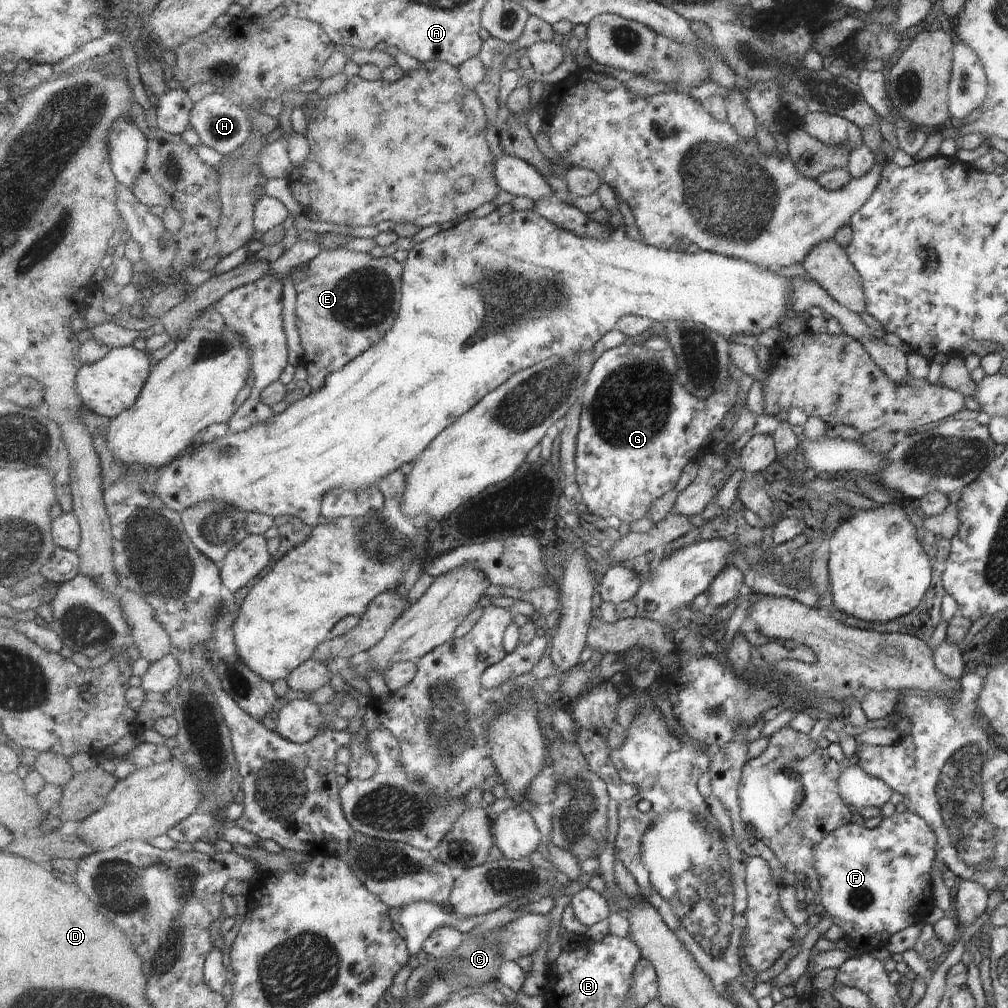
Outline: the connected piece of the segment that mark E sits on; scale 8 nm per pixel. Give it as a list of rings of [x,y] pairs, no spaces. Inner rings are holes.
[[[337,249],[323,251],[306,263],[306,267],[296,270],[296,326],[300,337],[303,356],[301,363],[307,372],[307,382],[316,391],[326,384],[326,378],[343,370],[360,354],[374,347],[396,324],[401,308],[401,295],[404,286],[404,264],[394,257],[374,258],[369,253]]]

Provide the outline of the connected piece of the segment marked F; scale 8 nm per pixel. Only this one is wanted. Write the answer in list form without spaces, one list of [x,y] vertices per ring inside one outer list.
[[[909,811],[893,813],[882,819],[877,826],[865,828],[856,823],[847,823],[828,832],[811,850],[813,867],[819,883],[819,902],[831,919],[839,926],[845,938],[851,940],[851,932],[857,934],[861,944],[877,944],[897,931],[924,922],[933,908],[930,868],[936,858],[936,838],[927,823],[917,814]]]

